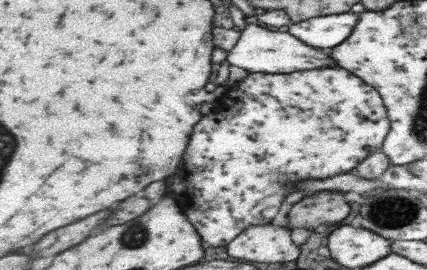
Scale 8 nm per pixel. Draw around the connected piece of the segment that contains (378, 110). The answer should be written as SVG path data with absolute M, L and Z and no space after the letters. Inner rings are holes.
M328 68L327 70L297 71L289 74L250 73L242 81L233 84L224 94L223 109L203 115L199 127L195 129L195 135L187 147L183 161L173 175L164 180L165 189L171 198L180 203L191 223L198 228L203 241L213 247L227 247L243 230L254 225L270 224L271 219L279 213L279 207L283 199L288 195L290 188L299 185L299 182L307 178L333 178L337 174L351 172L367 159L373 152L382 149L387 135L392 129L392 122L387 112L387 106L382 96L365 80L360 79L353 72L344 68Z

